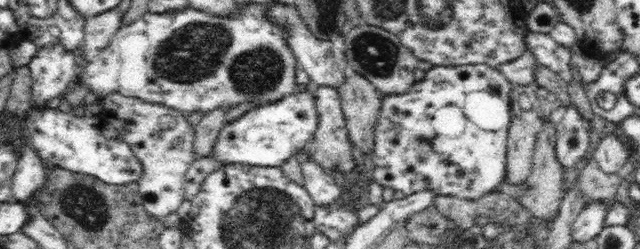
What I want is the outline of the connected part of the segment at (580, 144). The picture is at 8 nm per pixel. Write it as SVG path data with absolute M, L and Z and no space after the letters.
M567 104L567 111L556 127L555 151L563 169L582 161L591 147L587 123L575 106Z

